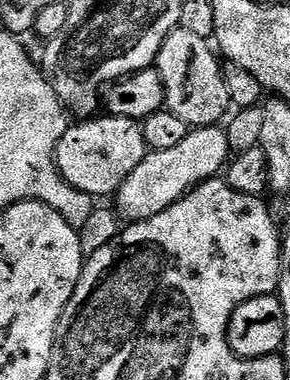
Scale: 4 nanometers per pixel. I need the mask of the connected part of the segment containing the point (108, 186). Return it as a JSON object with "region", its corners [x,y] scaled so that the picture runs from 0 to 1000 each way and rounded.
{"region":[[[359,300],[355,313],[328,311],[272,318],[262,334],[259,326],[234,332],[231,347],[207,361],[203,379],[190,384],[190,437],[203,442],[217,474],[269,503],[290,503],[317,518],[393,516],[414,487],[445,466],[445,455],[459,455],[459,445],[472,445],[472,434],[486,434],[486,424],[514,405],[507,374],[493,358],[490,332],[469,316],[376,300]]]}

